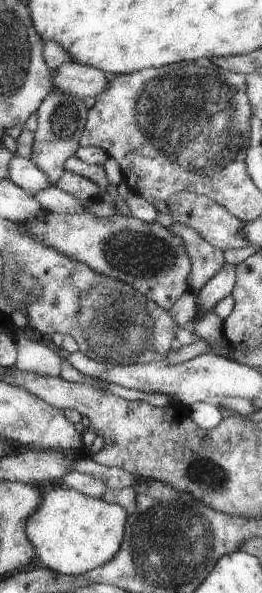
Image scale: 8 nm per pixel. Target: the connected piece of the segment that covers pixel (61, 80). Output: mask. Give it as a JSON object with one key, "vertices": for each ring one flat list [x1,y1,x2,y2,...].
{"vertices":[[67,61,56,68,52,78,52,90,79,98,94,97,105,90,111,78,111,74,95,67,79,64,77,61]]}

